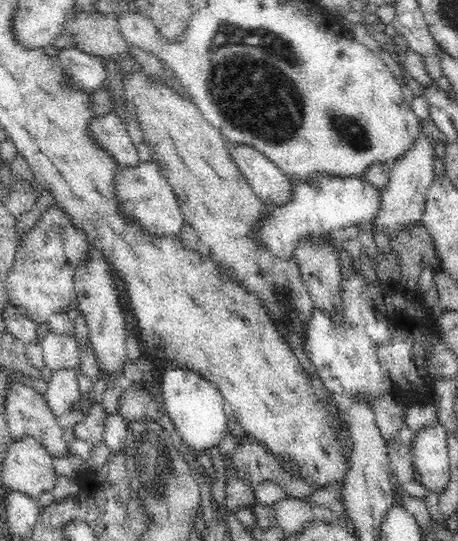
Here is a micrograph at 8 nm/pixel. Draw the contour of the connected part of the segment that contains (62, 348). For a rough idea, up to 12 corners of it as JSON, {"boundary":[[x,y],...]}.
{"boundary":[[53,330],[44,334],[44,365],[51,372],[80,367],[84,348]]}

